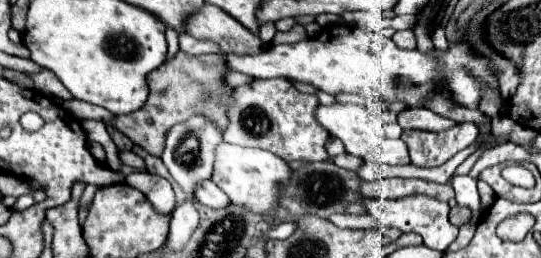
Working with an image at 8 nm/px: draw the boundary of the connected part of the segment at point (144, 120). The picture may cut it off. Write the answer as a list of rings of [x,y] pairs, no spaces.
[[[177,52],[173,58],[165,60],[159,68],[149,72],[147,86],[149,98],[143,108],[127,116],[115,116],[111,126],[129,136],[135,144],[145,148],[153,156],[161,156],[161,148],[165,146],[165,136],[173,124],[187,120],[193,114],[205,114],[211,120],[217,120],[217,126],[225,130],[229,122],[225,116],[225,108],[231,104],[231,88],[225,86],[225,56],[223,54],[203,54],[191,56],[185,52]]]

